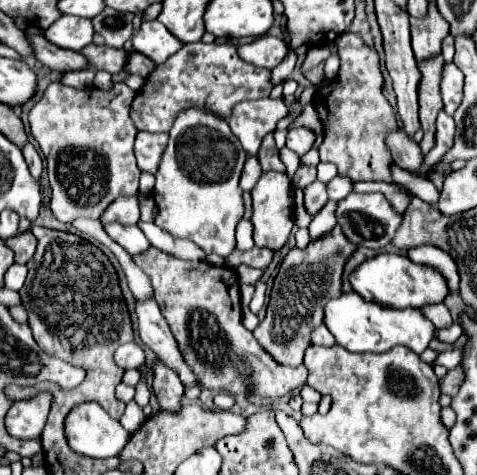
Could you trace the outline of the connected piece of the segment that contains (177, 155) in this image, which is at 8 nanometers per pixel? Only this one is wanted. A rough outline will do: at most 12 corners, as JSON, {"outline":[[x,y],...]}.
{"outline":[[181,112],[155,224],[227,256],[247,154],[227,120]]}

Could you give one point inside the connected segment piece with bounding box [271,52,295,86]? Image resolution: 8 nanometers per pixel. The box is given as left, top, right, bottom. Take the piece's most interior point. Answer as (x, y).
(278, 74)

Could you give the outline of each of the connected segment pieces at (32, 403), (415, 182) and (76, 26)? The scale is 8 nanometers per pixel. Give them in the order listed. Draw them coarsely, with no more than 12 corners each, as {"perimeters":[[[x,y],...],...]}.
{"perimeters":[[[51,396],[15,402],[7,432],[17,440],[39,438]],[[395,166],[393,180],[434,205],[440,192],[427,178],[407,174]],[[61,16],[45,30],[59,48],[93,42],[89,18]]]}

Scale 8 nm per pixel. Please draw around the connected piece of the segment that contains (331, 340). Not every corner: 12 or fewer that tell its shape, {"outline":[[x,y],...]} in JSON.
{"outline":[[325,324],[315,328],[311,342],[317,346],[337,344],[335,336]]}

